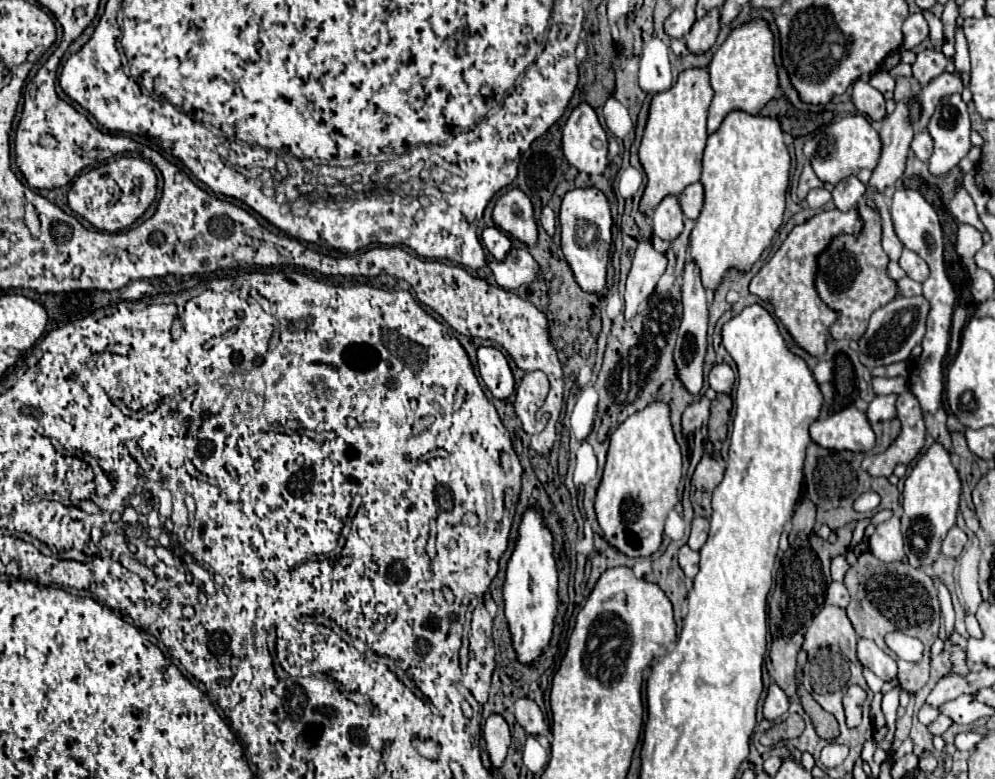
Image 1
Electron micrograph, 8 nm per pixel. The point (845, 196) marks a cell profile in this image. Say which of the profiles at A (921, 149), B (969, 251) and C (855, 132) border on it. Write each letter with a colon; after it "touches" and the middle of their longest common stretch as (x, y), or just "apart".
A: apart
B: apart
C: touches (852, 175)

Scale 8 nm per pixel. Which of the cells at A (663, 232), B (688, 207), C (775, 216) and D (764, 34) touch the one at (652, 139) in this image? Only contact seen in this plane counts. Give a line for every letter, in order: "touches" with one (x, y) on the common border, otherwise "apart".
A: touches (664, 198)
B: touches (688, 185)
C: touches (702, 156)
D: touches (711, 100)

